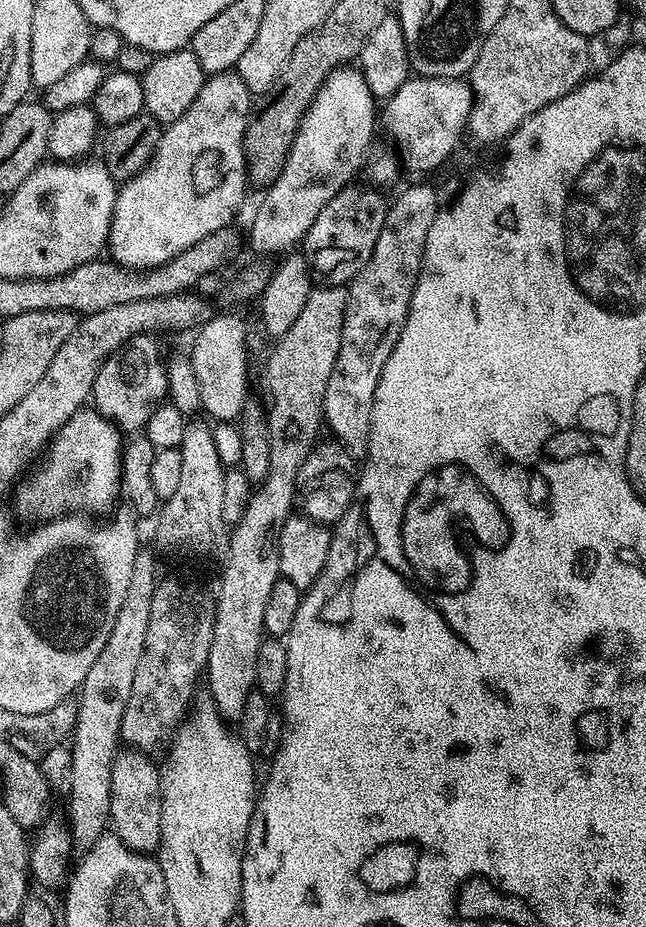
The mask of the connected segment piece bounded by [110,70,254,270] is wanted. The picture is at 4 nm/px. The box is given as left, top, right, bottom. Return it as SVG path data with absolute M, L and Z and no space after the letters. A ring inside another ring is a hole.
M239 71L217 72L205 79L202 90L198 94L196 101L190 106L190 110L186 110L186 114L182 114L182 118L178 118L173 124L167 125L163 129L160 146L144 172L137 175L132 181L125 181L119 185L116 193L116 210L113 216L112 235L110 237L110 256L115 263L129 270L158 268L170 262L174 257L181 256L183 252L190 250L192 246L202 242L207 236L212 236L218 230L229 227L235 221L232 219L235 218L236 211L244 204L244 191L249 191L250 188L248 167L244 165L244 135L248 129L248 121L254 112L252 100L254 100L254 94L240 77Z

